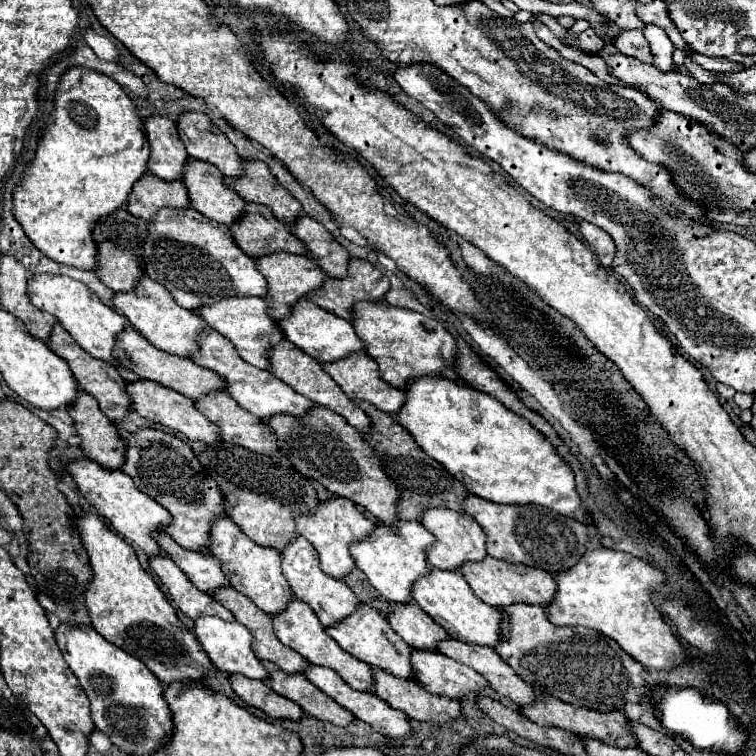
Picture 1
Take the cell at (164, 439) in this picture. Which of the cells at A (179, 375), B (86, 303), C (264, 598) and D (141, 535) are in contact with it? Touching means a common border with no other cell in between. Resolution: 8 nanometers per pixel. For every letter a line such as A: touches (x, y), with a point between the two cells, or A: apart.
A: apart
B: apart
C: touches (210, 529)
D: touches (149, 496)

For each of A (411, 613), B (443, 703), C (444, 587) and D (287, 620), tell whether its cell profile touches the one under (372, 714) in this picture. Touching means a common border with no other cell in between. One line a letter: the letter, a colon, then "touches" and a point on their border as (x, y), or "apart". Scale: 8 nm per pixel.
A: apart
B: touches (390, 705)
C: apart
D: touches (340, 677)

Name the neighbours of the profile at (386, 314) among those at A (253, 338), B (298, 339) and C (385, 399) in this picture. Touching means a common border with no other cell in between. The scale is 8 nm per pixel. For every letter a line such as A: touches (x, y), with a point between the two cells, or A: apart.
A: apart
B: touches (356, 335)
C: touches (378, 372)

